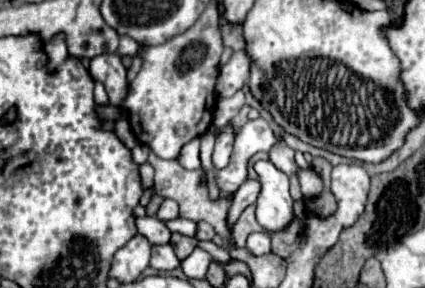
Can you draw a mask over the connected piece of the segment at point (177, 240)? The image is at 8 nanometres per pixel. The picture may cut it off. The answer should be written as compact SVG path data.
M172 233L170 245L174 247L176 257L182 261L182 259L186 259L186 257L196 249L198 241L196 241L194 237L186 237L186 235L180 235L180 233Z

